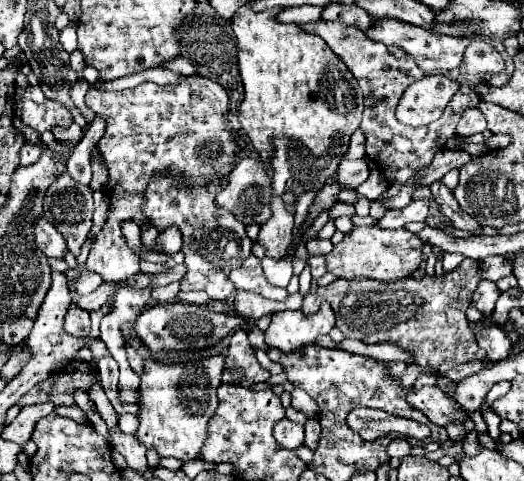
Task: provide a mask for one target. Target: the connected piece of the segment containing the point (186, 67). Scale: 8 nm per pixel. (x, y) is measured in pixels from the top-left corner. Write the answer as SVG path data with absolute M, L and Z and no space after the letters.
M182 56L172 58L170 62L166 62L166 64L162 64L162 66L164 66L164 68L168 68L168 70L172 70L172 72L184 74L184 76L188 76L188 74L194 74L194 72L196 72L196 66L194 66L190 60L182 58Z

